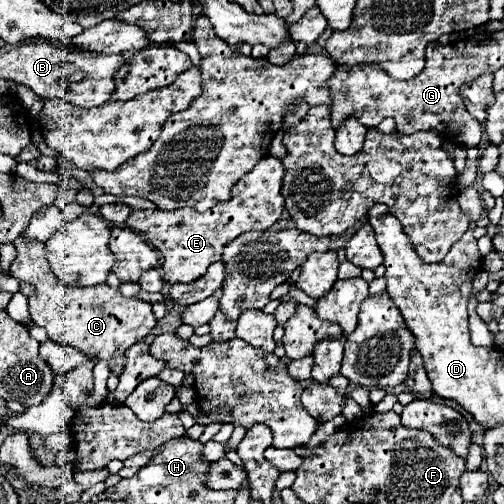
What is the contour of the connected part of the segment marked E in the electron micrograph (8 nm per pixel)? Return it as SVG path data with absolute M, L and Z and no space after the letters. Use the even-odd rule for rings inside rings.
M264 156L252 168L252 172L248 172L244 180L240 180L240 184L232 186L230 200L216 204L208 212L196 212L194 208L180 208L172 212L132 210L126 226L144 236L146 242L162 252L162 258L166 258L166 266L162 266L162 270L168 284L192 282L200 278L212 262L222 258L222 248L228 242L248 230L268 230L280 218L284 208L284 196L280 194L284 172L286 170L282 166L282 160Z

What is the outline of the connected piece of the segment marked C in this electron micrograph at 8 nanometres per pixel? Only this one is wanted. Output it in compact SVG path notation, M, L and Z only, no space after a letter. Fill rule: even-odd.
M14 244L18 256L10 264L10 274L20 280L28 280L34 284L34 294L28 298L30 302L30 320L36 326L42 326L48 336L62 344L74 346L76 350L106 360L114 374L120 374L126 364L126 350L146 338L156 324L152 314L152 304L142 302L138 298L124 298L118 290L112 290L108 284L98 288L72 288L64 286L56 280L50 270L50 262L46 258L44 244Z

